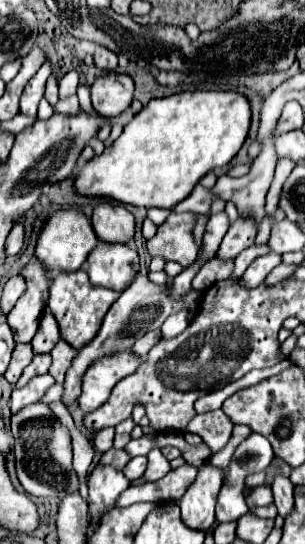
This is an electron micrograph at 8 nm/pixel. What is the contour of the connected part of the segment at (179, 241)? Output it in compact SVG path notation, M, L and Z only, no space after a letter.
M172 212L164 224L158 226L154 238L148 240L150 256L162 256L166 260L174 260L184 268L190 266L198 258L198 244L194 240L196 214Z

